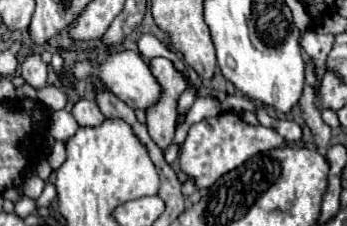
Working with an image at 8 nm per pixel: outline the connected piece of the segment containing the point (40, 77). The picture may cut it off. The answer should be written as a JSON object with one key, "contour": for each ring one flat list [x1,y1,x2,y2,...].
{"contour":[[27,55,25,63,21,63,21,77,33,87,43,89,47,85,47,65,41,61,39,55]]}

